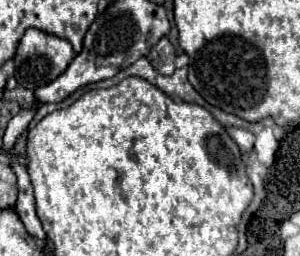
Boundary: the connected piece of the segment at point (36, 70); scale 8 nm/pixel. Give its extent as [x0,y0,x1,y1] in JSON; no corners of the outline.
[16,29,74,89]

